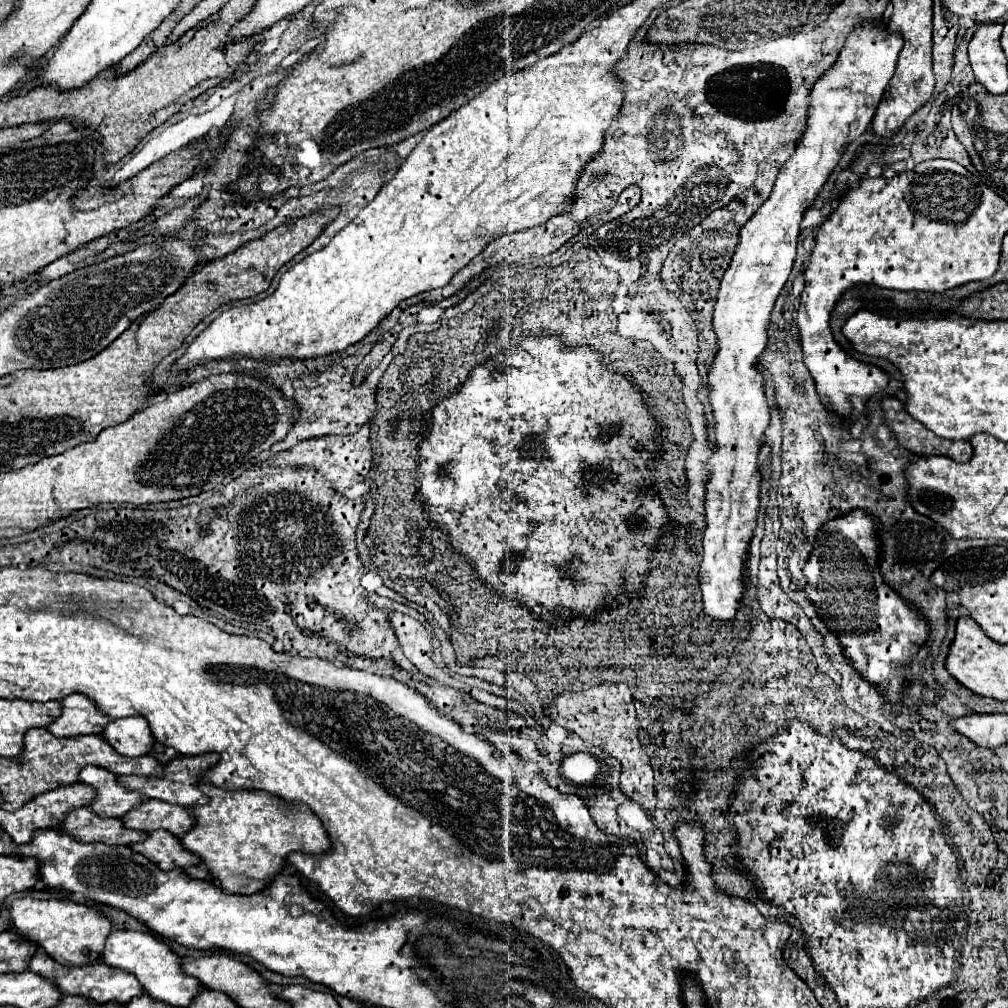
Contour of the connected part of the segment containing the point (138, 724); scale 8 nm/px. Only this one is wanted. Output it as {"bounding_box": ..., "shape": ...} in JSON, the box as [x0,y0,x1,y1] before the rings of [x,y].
{"bounding_box":[103,718,153,756],"shape":[[[117,718],[103,728],[103,738],[123,756],[143,756],[153,748],[153,736],[143,718]]]}

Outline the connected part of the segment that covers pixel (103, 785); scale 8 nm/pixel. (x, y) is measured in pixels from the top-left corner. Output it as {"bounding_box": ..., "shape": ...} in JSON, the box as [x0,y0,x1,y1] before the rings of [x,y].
{"bounding_box":[79,766,145,818],"shape":[[[85,766],[79,772],[79,782],[89,784],[95,790],[95,800],[89,808],[101,818],[121,818],[125,812],[129,812],[133,806],[139,806],[141,800],[145,800],[141,794],[119,786],[115,774],[99,766]]]}

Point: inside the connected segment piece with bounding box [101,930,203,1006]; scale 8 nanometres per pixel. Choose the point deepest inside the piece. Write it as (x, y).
(151, 961)

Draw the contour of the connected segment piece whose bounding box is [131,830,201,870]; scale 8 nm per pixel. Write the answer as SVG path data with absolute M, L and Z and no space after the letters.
M165 830L149 832L147 840L133 844L131 850L143 854L145 858L149 858L161 870L187 868L187 866L193 866L193 864L201 862L199 856L183 850L179 840L171 832L165 832Z

